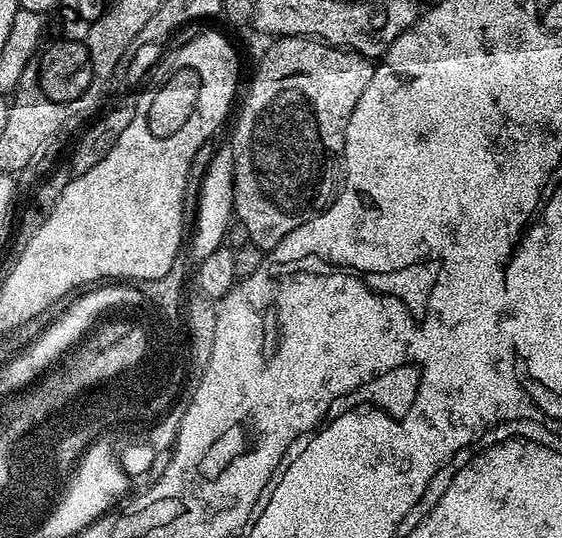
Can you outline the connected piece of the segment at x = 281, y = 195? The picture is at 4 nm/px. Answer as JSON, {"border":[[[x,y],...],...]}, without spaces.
{"border":[[[283,36],[270,44],[273,45],[262,54],[253,72],[253,81],[241,104],[231,139],[235,220],[245,227],[257,250],[279,246],[291,230],[303,226],[303,222],[333,203],[343,172],[347,122],[351,122],[351,110],[355,110],[355,102],[359,102],[363,90],[367,90],[375,67],[370,57],[350,52],[348,48],[336,48],[334,44],[314,40],[312,36]]]}

